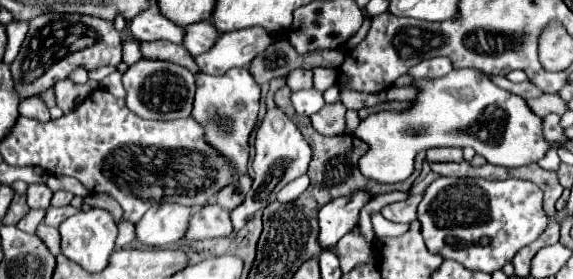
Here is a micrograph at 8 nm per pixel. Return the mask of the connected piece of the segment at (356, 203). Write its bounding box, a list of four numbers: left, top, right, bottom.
[319,190,371,248]

